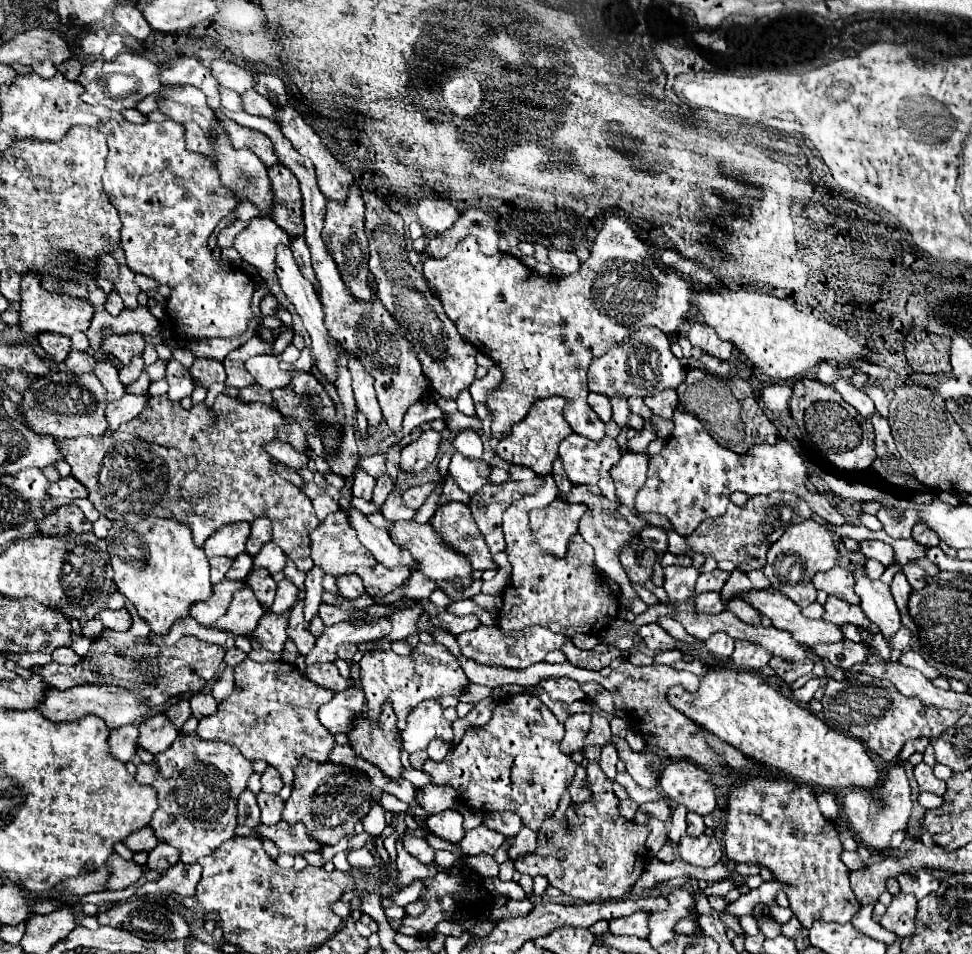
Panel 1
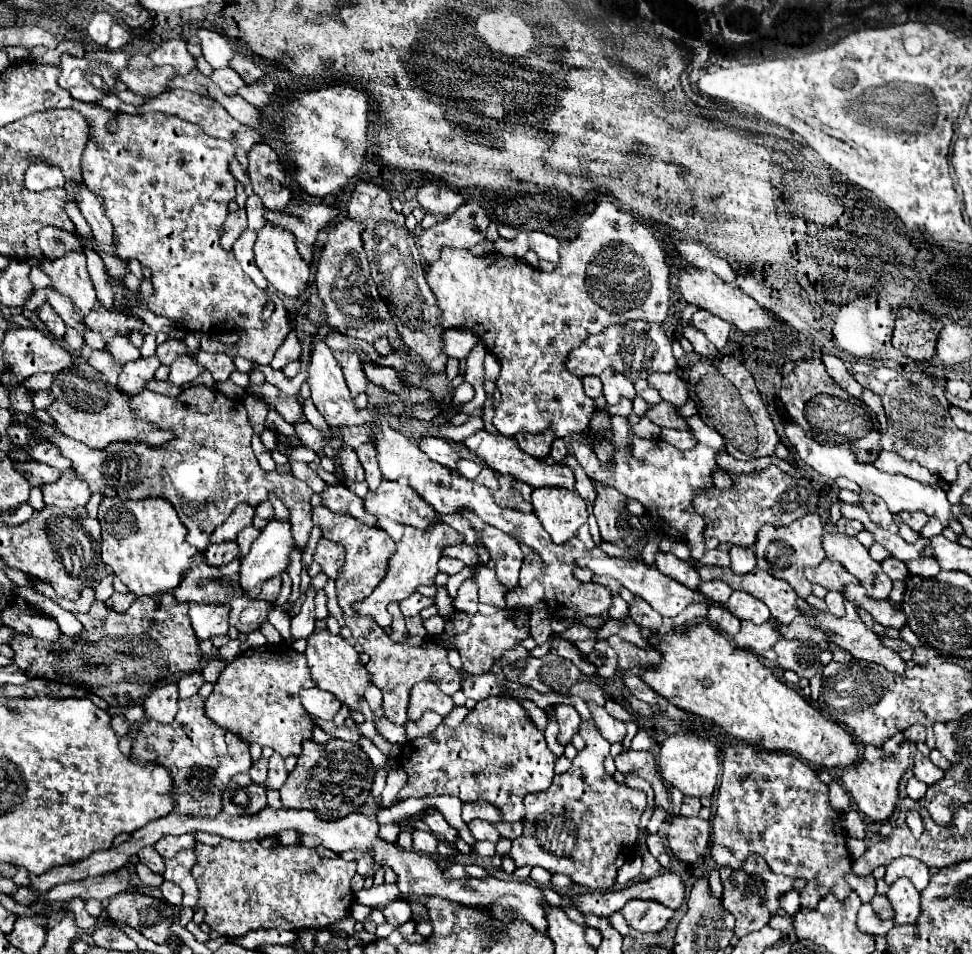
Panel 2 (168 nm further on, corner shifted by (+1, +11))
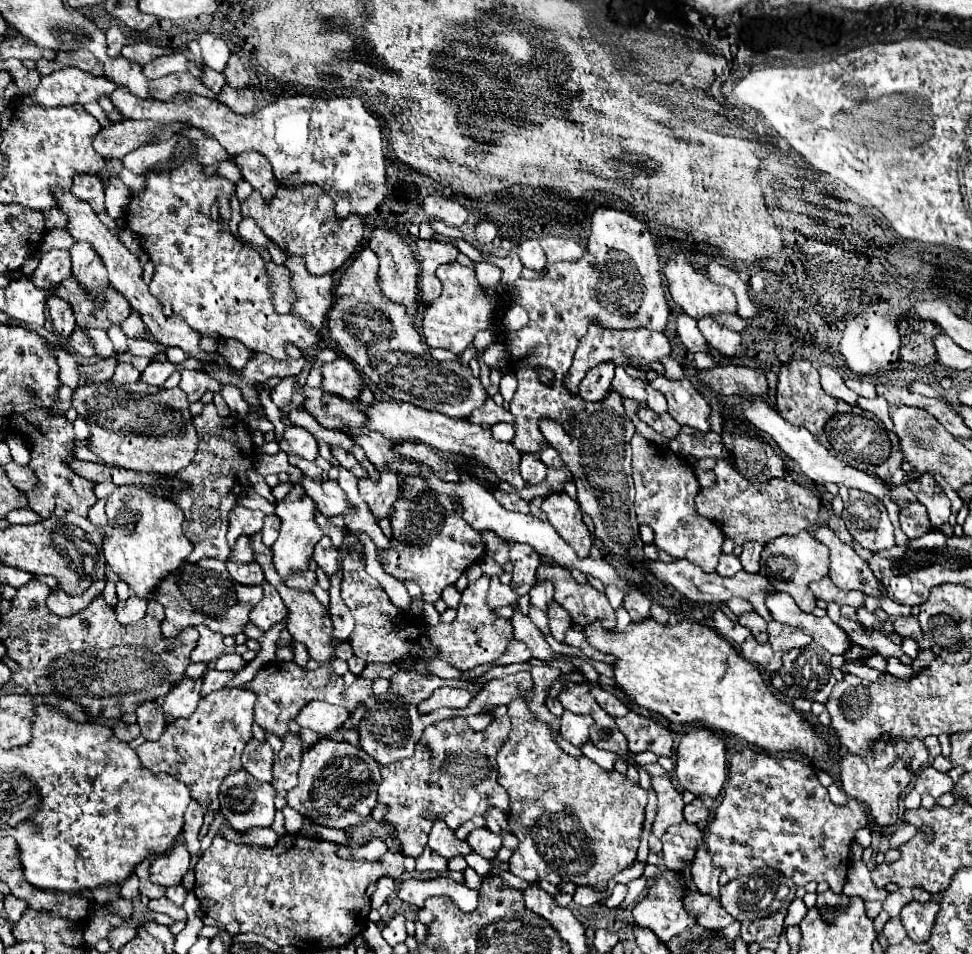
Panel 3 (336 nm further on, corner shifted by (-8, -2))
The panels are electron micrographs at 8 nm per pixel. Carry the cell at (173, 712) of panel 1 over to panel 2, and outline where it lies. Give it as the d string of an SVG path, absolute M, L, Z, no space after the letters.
M197 671L197 673L191 673L191 675L183 675L181 679L179 679L179 695L183 697L183 699L187 699L187 697L191 697L193 693L197 693L199 691L199 687L205 683L205 679L203 679L203 675Z

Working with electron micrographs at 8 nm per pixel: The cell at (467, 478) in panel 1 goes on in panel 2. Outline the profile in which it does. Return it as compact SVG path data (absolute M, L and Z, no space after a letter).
M423 437L419 441L419 449L425 451L431 461L445 465L449 469L455 469L455 463L459 461L459 455L453 451L453 447L447 441L437 439L437 437Z

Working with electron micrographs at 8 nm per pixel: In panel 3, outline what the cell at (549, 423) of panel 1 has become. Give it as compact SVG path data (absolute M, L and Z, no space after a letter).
M522 454L520 474L522 474L522 478L526 478L526 482L540 484L546 480L546 472L548 472L548 468L544 466L544 462L540 460L538 454Z

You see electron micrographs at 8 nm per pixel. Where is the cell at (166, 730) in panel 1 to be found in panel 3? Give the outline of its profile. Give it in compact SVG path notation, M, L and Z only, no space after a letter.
M186 678L182 680L180 686L174 686L170 694L166 694L166 698L162 700L166 722L188 718L196 710L196 704L200 700L200 686L202 686L200 678L198 680Z

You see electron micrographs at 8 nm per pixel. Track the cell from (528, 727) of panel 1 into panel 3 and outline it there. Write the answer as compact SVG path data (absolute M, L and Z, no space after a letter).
M464 718L444 720L428 726L410 758L382 768L378 802L388 804L386 820L396 826L402 854L418 858L428 842L434 820L444 820L458 830L474 816L486 816L490 808L500 808L510 816L508 794L496 780L496 754L510 732L510 718L494 718L486 730L474 732Z

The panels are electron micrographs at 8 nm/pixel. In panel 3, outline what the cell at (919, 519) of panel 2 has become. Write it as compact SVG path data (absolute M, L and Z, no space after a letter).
M914 502L910 508L900 510L900 528L908 538L920 538L932 530L928 512L920 502Z

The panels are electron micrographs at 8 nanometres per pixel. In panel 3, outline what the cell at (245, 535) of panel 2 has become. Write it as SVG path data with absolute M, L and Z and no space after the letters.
M250 536L238 538L236 546L230 552L230 560L232 562L252 562L254 560L254 548L250 544Z

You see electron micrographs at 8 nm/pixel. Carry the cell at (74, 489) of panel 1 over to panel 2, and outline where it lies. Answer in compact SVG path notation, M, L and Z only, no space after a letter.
M27 459L27 461L15 461L15 469L27 477L27 481L31 483L31 487L41 487L41 483L55 481L55 477L59 475L59 471L55 467L49 467L45 463L31 461L31 459Z

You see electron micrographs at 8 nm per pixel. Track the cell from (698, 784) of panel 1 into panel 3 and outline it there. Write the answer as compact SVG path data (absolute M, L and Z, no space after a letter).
M692 730L688 732L678 750L676 750L676 782L682 790L692 792L696 798L700 798L702 794L710 796L710 798L718 798L722 792L722 786L726 782L726 748L724 748L724 740L720 736L716 736L710 730Z

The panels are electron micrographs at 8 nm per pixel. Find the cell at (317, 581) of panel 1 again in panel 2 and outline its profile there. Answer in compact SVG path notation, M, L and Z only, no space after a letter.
M311 591L311 595L307 595L301 613L291 619L291 635L293 635L293 639L307 639L315 629L313 597L315 597L315 591Z

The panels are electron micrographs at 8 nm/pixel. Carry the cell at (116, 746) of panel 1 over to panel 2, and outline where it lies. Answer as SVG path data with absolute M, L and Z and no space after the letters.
M113 715L111 717L111 727L119 737L123 737L129 731L129 721L123 715Z

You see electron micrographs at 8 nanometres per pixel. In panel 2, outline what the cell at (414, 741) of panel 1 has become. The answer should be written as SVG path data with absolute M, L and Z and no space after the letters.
M421 681L411 689L407 713L409 713L409 719L417 721L427 709L439 713L441 717L447 717L453 707L455 707L453 699L449 695L441 693L441 689L437 689L437 685L433 685L431 681Z

